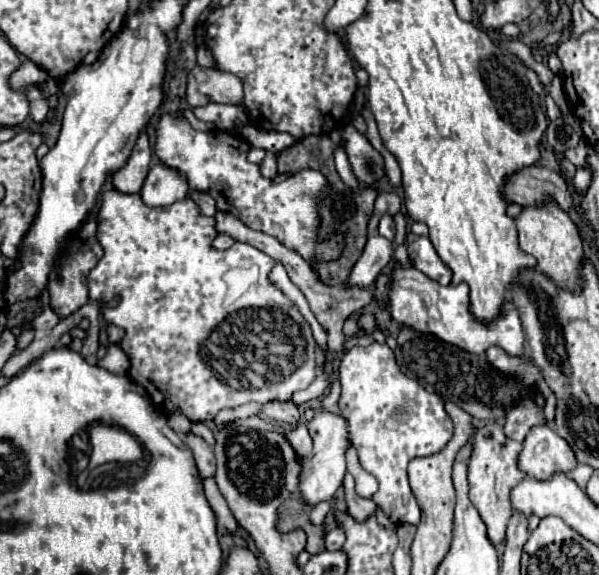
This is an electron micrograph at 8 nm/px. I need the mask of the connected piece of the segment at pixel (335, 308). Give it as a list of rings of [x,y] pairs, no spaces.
[[[217,212],[215,220],[217,220],[217,230],[219,230],[219,232],[225,232],[225,234],[233,236],[237,242],[247,242],[247,244],[259,248],[261,252],[269,254],[271,258],[279,260],[279,262],[285,266],[285,270],[287,270],[291,282],[305,294],[305,298],[307,298],[307,302],[309,302],[309,306],[311,306],[311,310],[313,310],[317,322],[327,330],[327,348],[329,348],[329,352],[333,354],[333,352],[341,350],[343,344],[345,344],[345,338],[343,338],[343,322],[345,322],[351,314],[359,312],[361,308],[365,308],[365,306],[371,302],[371,298],[373,298],[371,290],[359,288],[359,286],[335,286],[335,288],[329,288],[329,286],[325,286],[325,284],[321,284],[321,282],[317,280],[317,276],[313,274],[313,270],[311,270],[311,266],[309,266],[307,260],[303,260],[295,250],[289,250],[289,248],[281,246],[281,242],[277,242],[275,238],[269,238],[267,234],[249,230],[237,216],[233,216],[233,214],[229,214],[229,212]]]

